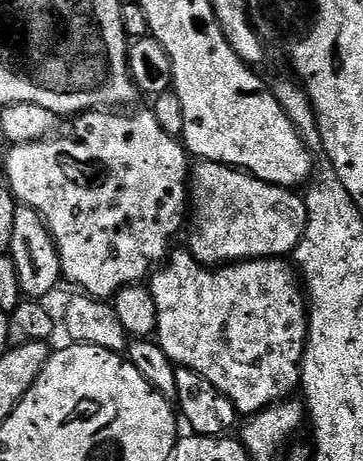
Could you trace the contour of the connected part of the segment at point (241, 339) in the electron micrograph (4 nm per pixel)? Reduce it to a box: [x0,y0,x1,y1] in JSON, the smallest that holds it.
[147,249,309,417]

